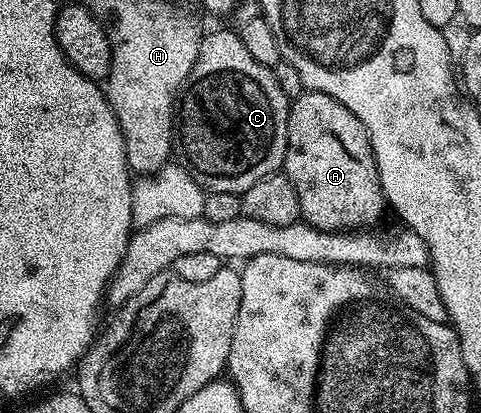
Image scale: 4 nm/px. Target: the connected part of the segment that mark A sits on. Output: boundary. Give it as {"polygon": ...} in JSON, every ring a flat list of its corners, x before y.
{"polygon":[[306,91,292,98,283,172,295,187,305,224,325,233,365,231,387,213,365,124,331,95]]}

